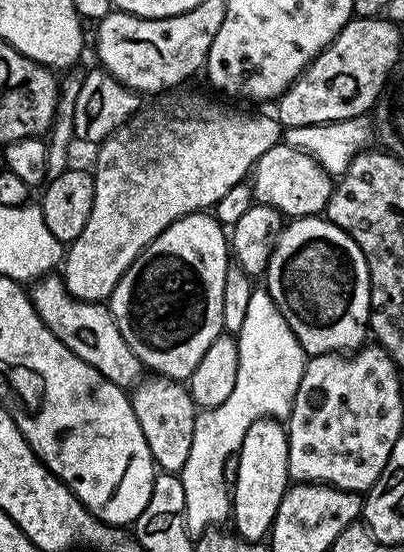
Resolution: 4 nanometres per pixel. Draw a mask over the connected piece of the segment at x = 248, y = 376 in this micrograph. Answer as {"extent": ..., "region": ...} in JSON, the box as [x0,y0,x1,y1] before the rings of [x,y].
{"extent":[179,290,307,536],"region":[[[254,290],[251,302],[247,305],[247,317],[243,320],[243,329],[236,332],[237,348],[239,349],[239,377],[235,377],[235,390],[218,407],[204,408],[198,414],[195,421],[195,437],[191,437],[191,454],[187,457],[187,465],[179,472],[183,481],[183,493],[185,494],[185,528],[190,536],[202,535],[206,529],[216,528],[230,518],[231,515],[231,491],[225,485],[223,479],[223,461],[227,457],[240,451],[243,445],[243,437],[247,437],[247,429],[255,425],[257,419],[288,420],[295,393],[299,389],[299,381],[303,381],[303,373],[307,356],[305,350],[299,345],[295,333],[287,325],[283,313],[275,305],[275,301],[269,296],[268,290]]]}

